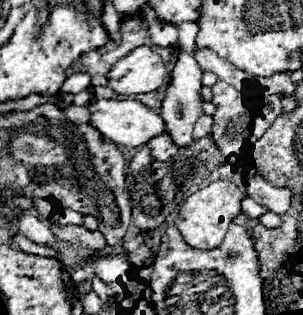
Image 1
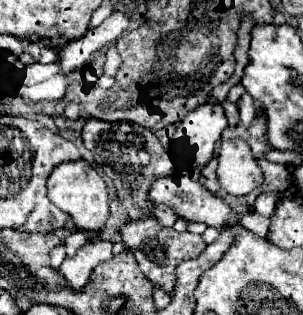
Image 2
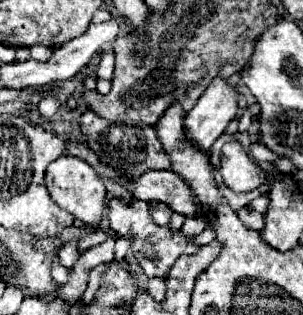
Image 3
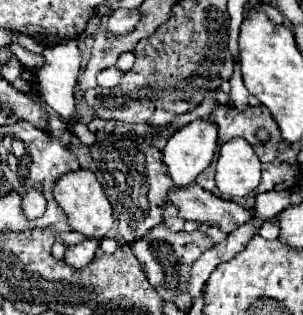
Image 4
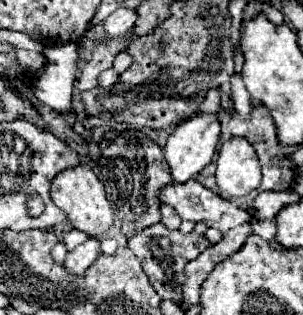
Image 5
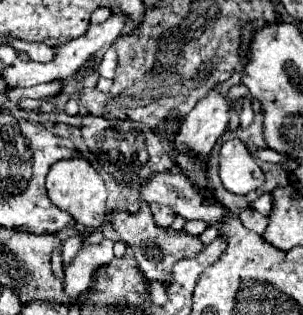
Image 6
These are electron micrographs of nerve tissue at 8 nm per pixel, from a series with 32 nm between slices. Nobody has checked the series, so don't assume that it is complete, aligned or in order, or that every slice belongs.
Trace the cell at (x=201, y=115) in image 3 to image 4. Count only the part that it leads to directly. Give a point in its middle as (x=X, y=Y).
(x=190, y=150)

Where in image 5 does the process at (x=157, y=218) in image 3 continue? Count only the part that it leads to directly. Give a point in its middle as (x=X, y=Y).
(x=170, y=218)

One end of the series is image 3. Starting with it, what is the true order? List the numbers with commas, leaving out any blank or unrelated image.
3, 6, 2, 1, 5, 4

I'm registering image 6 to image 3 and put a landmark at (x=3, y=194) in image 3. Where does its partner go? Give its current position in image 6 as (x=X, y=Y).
(x=3, y=194)

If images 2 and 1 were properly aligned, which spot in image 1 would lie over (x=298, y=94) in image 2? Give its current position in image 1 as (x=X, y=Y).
(x=49, y=35)

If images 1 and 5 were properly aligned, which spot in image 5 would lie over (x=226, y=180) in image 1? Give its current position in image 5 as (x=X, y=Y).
(x=109, y=223)

